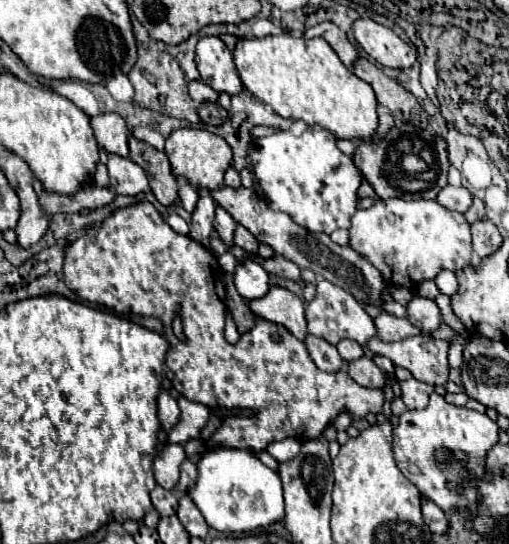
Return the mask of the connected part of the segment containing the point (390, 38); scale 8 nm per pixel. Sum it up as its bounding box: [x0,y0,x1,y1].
[352,18,416,68]

